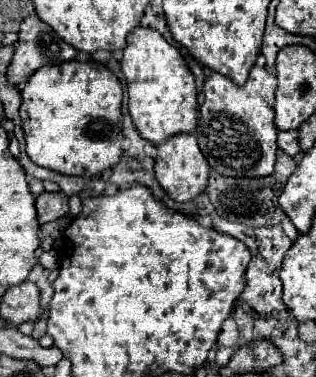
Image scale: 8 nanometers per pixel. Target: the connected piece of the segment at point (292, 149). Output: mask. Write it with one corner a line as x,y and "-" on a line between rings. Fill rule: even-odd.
286,130
286,132
278,132
278,146
290,154
292,158
300,152
300,134
298,130

